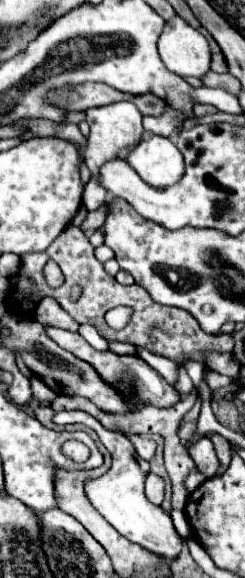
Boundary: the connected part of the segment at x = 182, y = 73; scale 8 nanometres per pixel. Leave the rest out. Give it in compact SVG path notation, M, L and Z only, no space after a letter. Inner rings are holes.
M181 17L171 19L159 37L159 55L165 67L179 77L205 77L211 71L207 39Z

